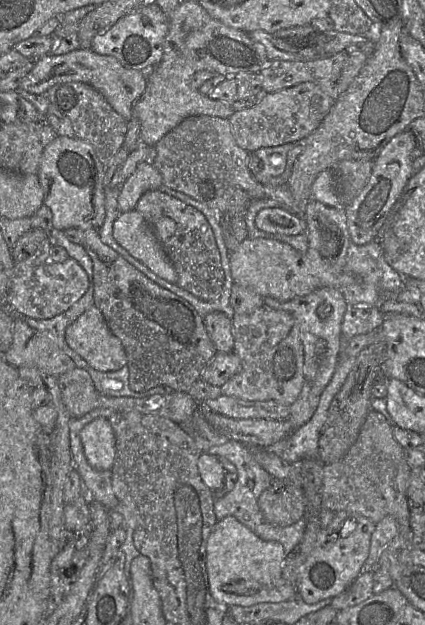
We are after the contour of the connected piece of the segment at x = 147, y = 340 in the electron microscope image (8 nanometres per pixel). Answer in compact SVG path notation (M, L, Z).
M98 229L82 230L82 247L93 263L94 305L123 345L130 388L144 392L169 385L175 391L188 392L219 353L206 330L204 318L188 301L150 280L104 244Z

